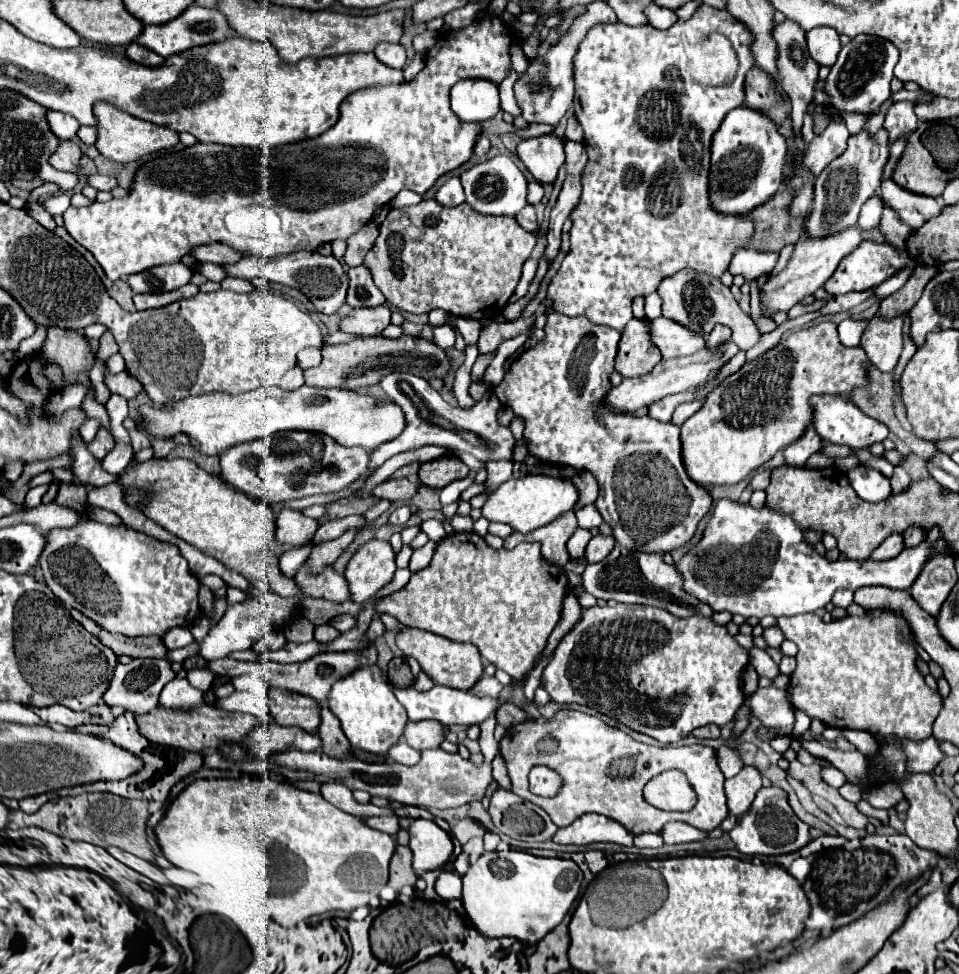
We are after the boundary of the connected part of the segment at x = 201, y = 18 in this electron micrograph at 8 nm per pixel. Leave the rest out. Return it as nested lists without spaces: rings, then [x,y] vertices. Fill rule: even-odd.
[[[196,4],[188,6],[188,10],[184,10],[176,20],[170,20],[168,24],[158,24],[158,26],[144,26],[142,34],[134,40],[140,46],[150,48],[152,52],[160,54],[160,56],[172,56],[176,52],[184,52],[188,48],[200,46],[200,44],[210,44],[210,42],[218,42],[228,38],[232,32],[232,28],[228,26],[224,14],[220,14],[218,10],[208,10],[208,8],[200,8]]]

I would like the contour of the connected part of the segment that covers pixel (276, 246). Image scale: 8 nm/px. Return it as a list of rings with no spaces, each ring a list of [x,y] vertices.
[[[496,16],[476,20],[460,30],[444,32],[436,46],[430,48],[426,66],[416,80],[402,86],[352,92],[340,106],[338,122],[316,138],[278,146],[272,148],[272,152],[196,142],[194,146],[150,158],[134,174],[128,196],[84,208],[70,206],[64,212],[64,228],[78,244],[94,254],[110,280],[138,274],[158,264],[178,262],[190,248],[202,244],[224,242],[244,256],[284,256],[296,250],[316,250],[320,244],[338,238],[348,240],[348,236],[356,234],[372,218],[378,204],[390,202],[404,188],[424,194],[442,174],[458,168],[472,156],[480,126],[462,122],[450,112],[448,92],[456,82],[466,78],[486,78],[500,84],[512,66],[508,54],[510,36],[512,28]]]

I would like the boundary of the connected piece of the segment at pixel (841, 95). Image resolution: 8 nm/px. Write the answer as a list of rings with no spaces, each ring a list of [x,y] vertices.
[[[868,34],[852,38],[840,50],[838,60],[826,78],[826,92],[832,96],[830,102],[838,110],[838,114],[834,114],[832,118],[838,118],[840,112],[862,112],[862,114],[878,112],[880,104],[888,100],[892,94],[890,80],[896,62],[898,62],[898,48],[888,40]]]

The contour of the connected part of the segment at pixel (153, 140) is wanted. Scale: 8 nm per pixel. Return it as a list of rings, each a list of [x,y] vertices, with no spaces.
[[[104,100],[96,102],[96,108],[94,108],[94,114],[98,118],[98,136],[96,136],[96,150],[106,156],[108,160],[114,160],[114,162],[132,162],[132,160],[138,160],[142,156],[148,156],[156,150],[162,150],[162,148],[172,148],[174,144],[178,144],[178,134],[164,128],[164,126],[156,126],[152,122],[144,122],[140,118],[134,118],[132,114],[116,108],[114,104],[108,104]]]

